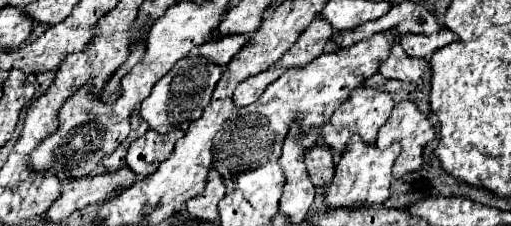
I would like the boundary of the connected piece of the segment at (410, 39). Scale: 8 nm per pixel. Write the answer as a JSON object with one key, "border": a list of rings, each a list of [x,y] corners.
{"border":[[[443,29],[443,31],[431,33],[431,35],[407,33],[407,35],[401,37],[401,45],[403,45],[403,49],[407,51],[409,57],[423,57],[423,59],[429,59],[435,49],[453,43],[455,39],[457,39],[457,35],[455,35],[453,31]]]}

